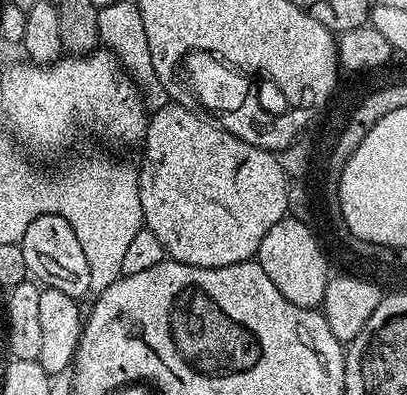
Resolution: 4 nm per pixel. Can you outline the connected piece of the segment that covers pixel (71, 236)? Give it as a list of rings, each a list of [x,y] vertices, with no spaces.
[[[43,215],[26,225],[22,241],[18,244],[22,257],[26,257],[26,269],[37,284],[59,289],[66,297],[77,301],[90,292],[90,269],[86,266],[86,252],[82,250],[70,221],[57,215]]]

